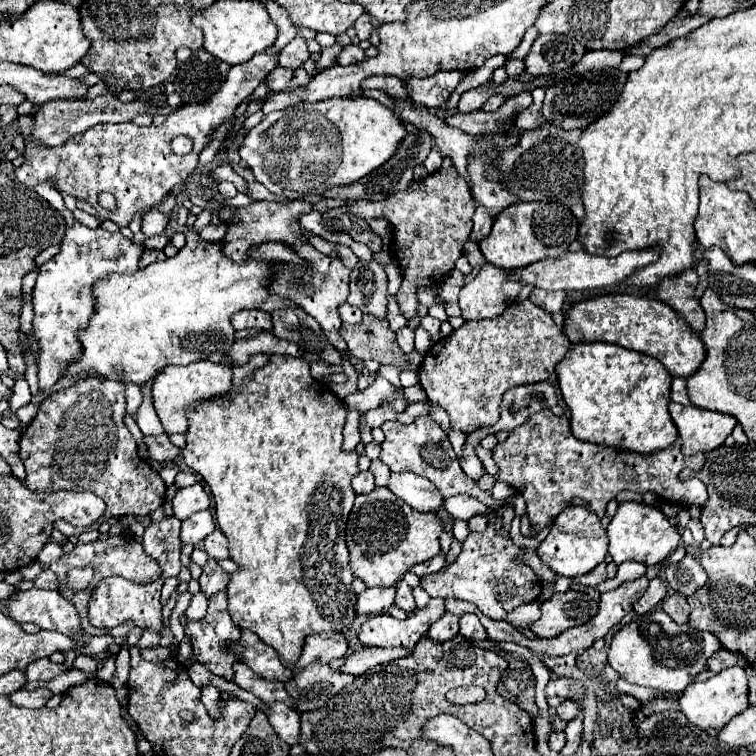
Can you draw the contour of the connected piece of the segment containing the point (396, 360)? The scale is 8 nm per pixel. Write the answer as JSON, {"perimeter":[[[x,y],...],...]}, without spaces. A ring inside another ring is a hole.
{"perimeter":[[[364,315],[360,325],[342,323],[340,335],[348,343],[348,351],[358,359],[374,359],[380,365],[408,365],[420,363],[418,355],[404,355],[396,343],[396,333],[390,329],[388,319],[376,321],[376,317]]]}

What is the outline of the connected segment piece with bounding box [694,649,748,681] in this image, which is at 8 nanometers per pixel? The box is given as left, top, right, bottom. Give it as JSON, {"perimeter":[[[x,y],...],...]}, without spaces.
{"perimeter":[[[720,649],[720,651],[716,651],[716,653],[708,659],[708,669],[700,671],[700,673],[698,673],[698,677],[696,677],[694,681],[710,679],[712,675],[720,673],[722,669],[726,669],[726,667],[734,667],[734,665],[746,667],[748,663],[746,663],[746,659],[744,659],[744,657],[740,657],[738,653],[732,653],[732,651],[728,651],[728,649]]]}

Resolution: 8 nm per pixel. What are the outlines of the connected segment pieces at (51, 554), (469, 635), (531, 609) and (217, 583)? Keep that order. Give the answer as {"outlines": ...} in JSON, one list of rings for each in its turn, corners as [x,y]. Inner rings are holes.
{"outlines":[[[[50,541],[50,543],[46,543],[46,545],[44,545],[44,549],[40,551],[38,561],[40,561],[42,565],[50,565],[50,563],[54,563],[60,555],[62,555],[62,545],[60,545],[60,543]]],[[[464,613],[460,617],[460,635],[466,639],[476,639],[476,641],[484,641],[488,637],[486,629],[482,627],[480,619],[474,613]]],[[[530,601],[530,603],[524,603],[520,607],[516,607],[508,617],[506,621],[516,625],[516,627],[530,627],[530,623],[536,621],[536,617],[540,617],[540,603],[538,601]]],[[[208,557],[206,565],[202,567],[202,577],[198,579],[200,581],[200,591],[206,595],[206,597],[212,597],[212,593],[220,593],[220,591],[226,591],[228,587],[228,581],[230,581],[230,573],[226,573],[216,559]]]]}

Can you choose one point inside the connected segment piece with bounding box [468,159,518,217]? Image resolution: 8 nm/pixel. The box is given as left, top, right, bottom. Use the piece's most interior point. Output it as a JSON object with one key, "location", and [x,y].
{"location":[491,195]}

